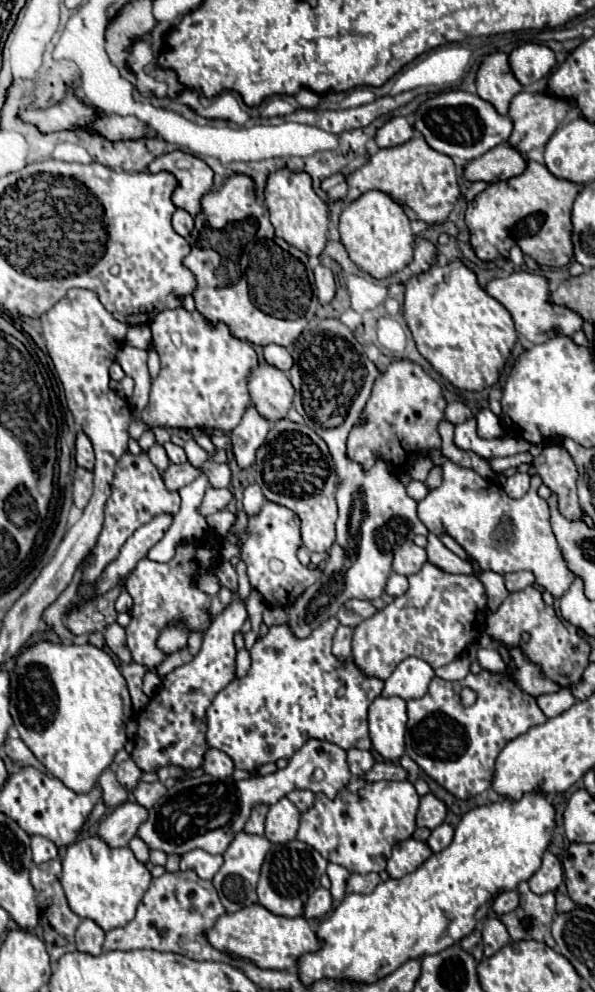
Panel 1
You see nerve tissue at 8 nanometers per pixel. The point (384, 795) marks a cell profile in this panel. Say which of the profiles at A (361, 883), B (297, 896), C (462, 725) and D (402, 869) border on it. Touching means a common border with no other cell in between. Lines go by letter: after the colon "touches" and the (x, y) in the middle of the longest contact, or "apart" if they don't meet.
A: touches (364, 874)
B: touches (313, 848)
C: apart
D: touches (392, 850)

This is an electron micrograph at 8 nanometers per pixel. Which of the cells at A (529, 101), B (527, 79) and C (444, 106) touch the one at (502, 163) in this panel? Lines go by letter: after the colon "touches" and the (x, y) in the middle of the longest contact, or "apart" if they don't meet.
A: touches (514, 146)
B: apart
C: touches (488, 150)

